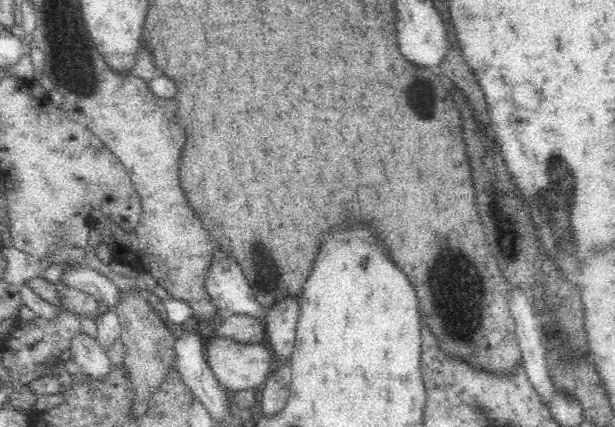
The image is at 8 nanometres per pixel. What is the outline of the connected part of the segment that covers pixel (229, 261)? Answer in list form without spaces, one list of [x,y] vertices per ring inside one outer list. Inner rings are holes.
[[[216,246],[215,249],[204,283],[211,301],[219,309],[257,318],[263,327],[264,343],[267,343],[266,308],[257,301],[245,274],[233,257]]]

